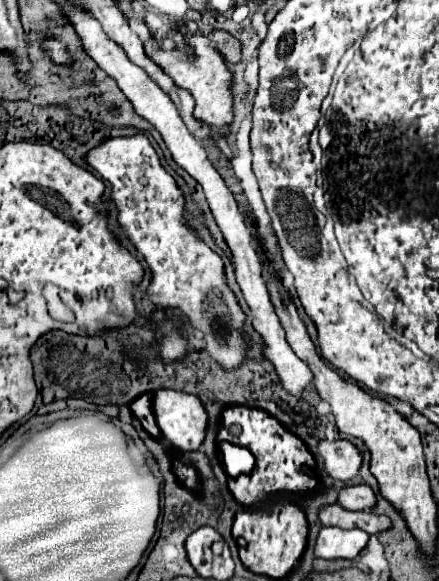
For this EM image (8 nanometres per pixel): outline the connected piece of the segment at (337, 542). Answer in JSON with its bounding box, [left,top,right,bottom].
[315,526,369,558]

